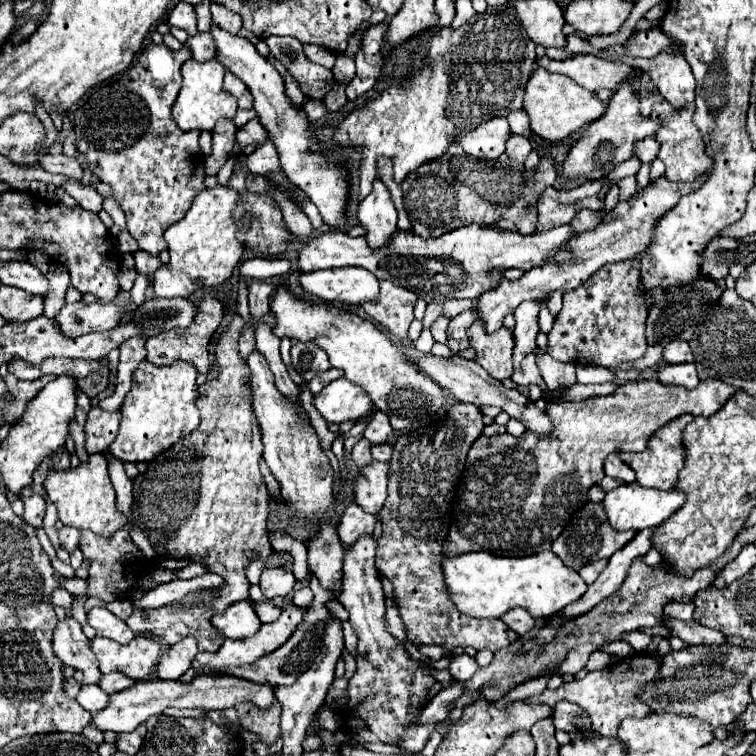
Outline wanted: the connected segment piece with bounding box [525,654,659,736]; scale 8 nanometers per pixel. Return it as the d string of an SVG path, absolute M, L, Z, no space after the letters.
M641 654L641 656L625 658L605 670L595 670L595 672L589 672L581 680L563 684L557 690L545 690L539 696L531 696L525 702L527 704L547 704L553 708L559 700L569 700L569 702L581 706L589 714L593 732L597 732L601 736L615 736L621 720L627 714L649 714L649 708L645 708L645 704L639 704L637 690L639 690L639 686L645 686L649 680L653 680L653 676L657 674L657 668L659 668L657 656Z

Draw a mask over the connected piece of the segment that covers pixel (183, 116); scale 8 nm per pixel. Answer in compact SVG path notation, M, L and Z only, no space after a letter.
M187 60L181 66L181 76L183 76L183 86L179 90L179 96L171 108L173 120L181 130L211 130L213 124L221 116L233 118L237 112L237 100L233 96L225 94L223 90L223 76L225 76L225 66L219 60L209 60L209 62L197 62L197 60Z

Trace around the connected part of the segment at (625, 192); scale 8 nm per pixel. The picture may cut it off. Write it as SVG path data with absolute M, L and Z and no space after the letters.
M627 176L627 178L619 180L619 182L617 182L617 186L619 186L619 190L621 190L619 200L623 200L623 202L637 194L637 180L635 180L635 176Z

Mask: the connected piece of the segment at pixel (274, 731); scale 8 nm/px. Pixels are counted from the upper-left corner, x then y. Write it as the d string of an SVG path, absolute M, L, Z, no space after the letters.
M275 702L275 706L271 710L261 710L253 704L237 704L235 712L237 712L241 726L249 732L255 732L263 744L271 746L281 736L281 730L277 728L281 704Z

